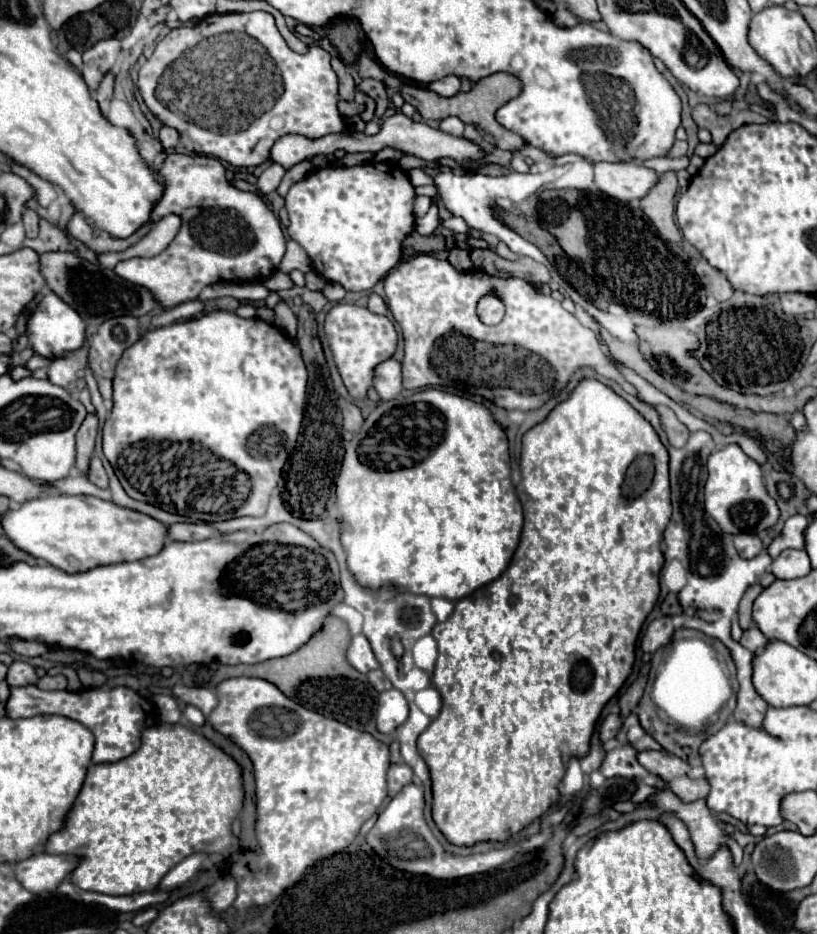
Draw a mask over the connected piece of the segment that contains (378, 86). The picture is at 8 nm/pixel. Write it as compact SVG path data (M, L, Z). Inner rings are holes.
M365 79L365 81L361 81L361 85L357 85L357 91L369 95L375 101L375 119L381 119L387 109L387 95L385 95L383 83L379 83L375 79Z

